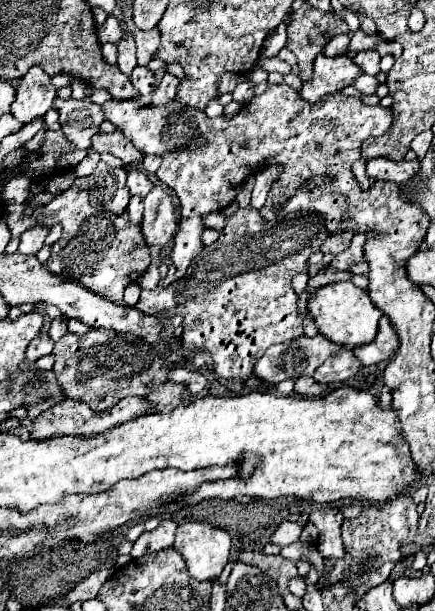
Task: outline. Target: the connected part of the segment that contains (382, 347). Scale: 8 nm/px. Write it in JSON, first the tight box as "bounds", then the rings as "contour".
{"bounds":[352,315,398,365],"contour":[[[382,315],[380,325],[378,325],[378,335],[374,337],[374,341],[362,345],[362,347],[354,347],[352,353],[362,361],[362,365],[376,365],[382,361],[390,361],[396,355],[398,349],[398,337],[388,321],[386,315]]]}

